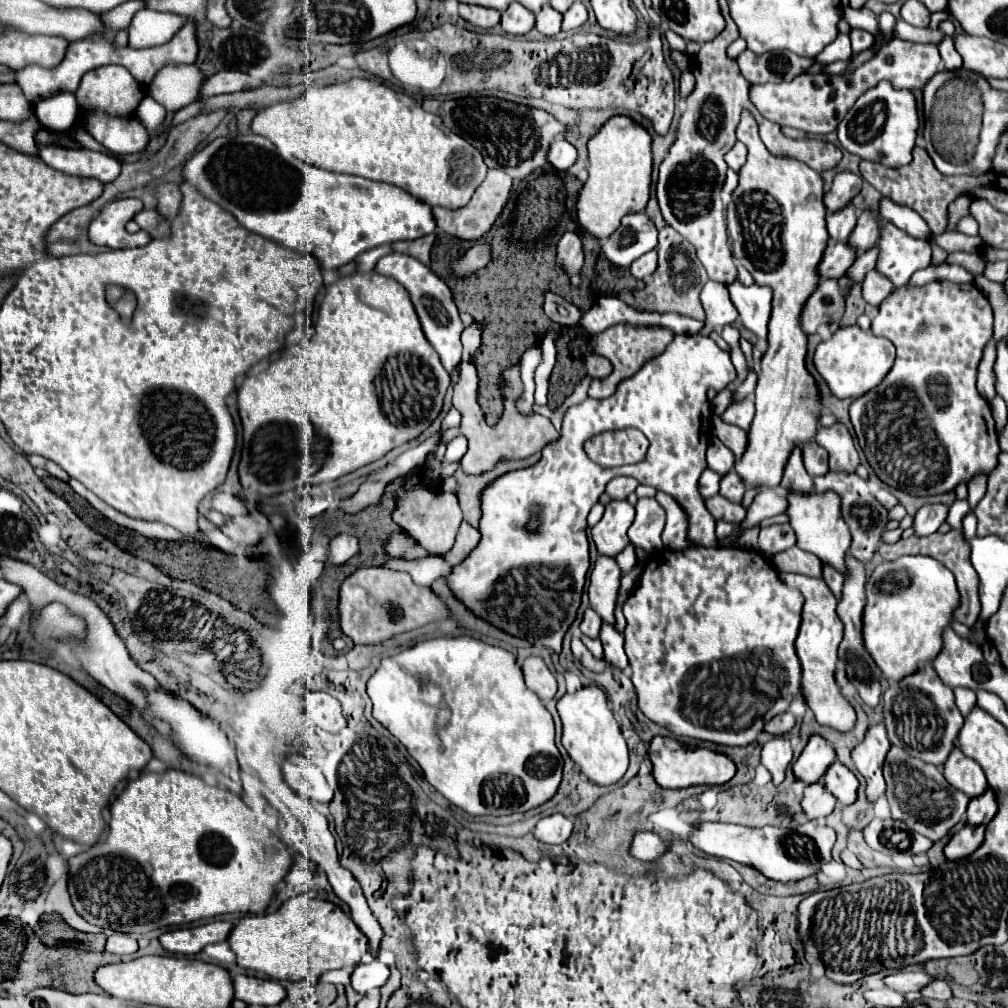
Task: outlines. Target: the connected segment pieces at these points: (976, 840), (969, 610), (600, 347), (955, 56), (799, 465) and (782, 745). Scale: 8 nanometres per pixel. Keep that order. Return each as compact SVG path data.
M965 825L959 833L955 833L951 837L951 841L945 847L945 857L949 861L957 861L963 857L969 857L975 849L979 849L979 845L983 843L983 833L985 833L985 825Z
M951 529L951 531L945 533L945 535L943 535L943 533L933 533L933 535L929 535L929 537L909 537L909 539L897 541L897 543L893 543L893 545L883 543L883 545L879 547L879 555L881 555L885 561L893 561L893 559L897 559L897 557L901 557L901 555L913 555L913 553L937 557L937 561L941 561L945 567L949 567L949 569L953 571L953 575L955 575L955 579L957 579L959 593L961 593L961 605L959 605L959 609L957 609L957 613L955 613L955 620L970 627L971 617L978 617L981 610L979 575L977 575L977 571L975 571L973 565L971 565L971 559L969 559L969 555L971 555L971 545L967 543L963 531Z
M619 323L592 336L590 340L592 352L605 355L613 363L613 370L608 377L601 379L601 381L591 382L588 396L601 400L613 395L619 381L627 379L631 373L637 373L643 367L643 363L647 363L649 359L653 359L661 351L665 351L665 347L673 341L673 337L675 337L675 333L665 327L633 327L633 325L625 325L625 323Z
M945 37L945 41L941 41L939 45L939 55L943 59L943 71L959 71L963 65L961 55L953 49L953 41L951 37Z
M795 447L789 457L789 465L785 467L785 475L783 475L781 487L785 491L793 491L793 493L811 493L813 491L813 479L809 483L809 475L807 475L807 471L803 467L803 459L801 459L799 447Z
M775 737L763 745L761 763L771 771L775 785L783 783L785 771L787 771L791 759L793 759L793 749L791 749L791 743L787 739Z

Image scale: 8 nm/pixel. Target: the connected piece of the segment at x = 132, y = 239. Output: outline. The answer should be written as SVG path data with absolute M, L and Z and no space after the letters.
M123 198L111 201L89 225L89 241L93 245L109 247L109 249L125 249L125 247L141 247L151 241L149 235L129 235L125 231L125 223L135 217L144 205L136 198Z

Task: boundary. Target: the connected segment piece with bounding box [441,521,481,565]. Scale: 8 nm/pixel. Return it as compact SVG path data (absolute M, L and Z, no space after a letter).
M463 521L463 523L461 523L461 529L459 529L459 533L457 533L455 545L453 545L447 553L443 553L441 557L443 557L445 561L449 561L451 565L457 565L457 561L461 561L461 557L465 557L465 553L471 553L471 549L477 545L479 539L481 539L481 537L479 537L477 529L473 529L467 521Z

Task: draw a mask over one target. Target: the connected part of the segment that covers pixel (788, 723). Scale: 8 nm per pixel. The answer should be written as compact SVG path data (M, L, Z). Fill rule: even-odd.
M777 715L773 721L769 721L769 725L765 725L765 731L773 733L773 735L783 735L785 731L789 731L795 725L795 717L793 719L783 719L785 715Z

